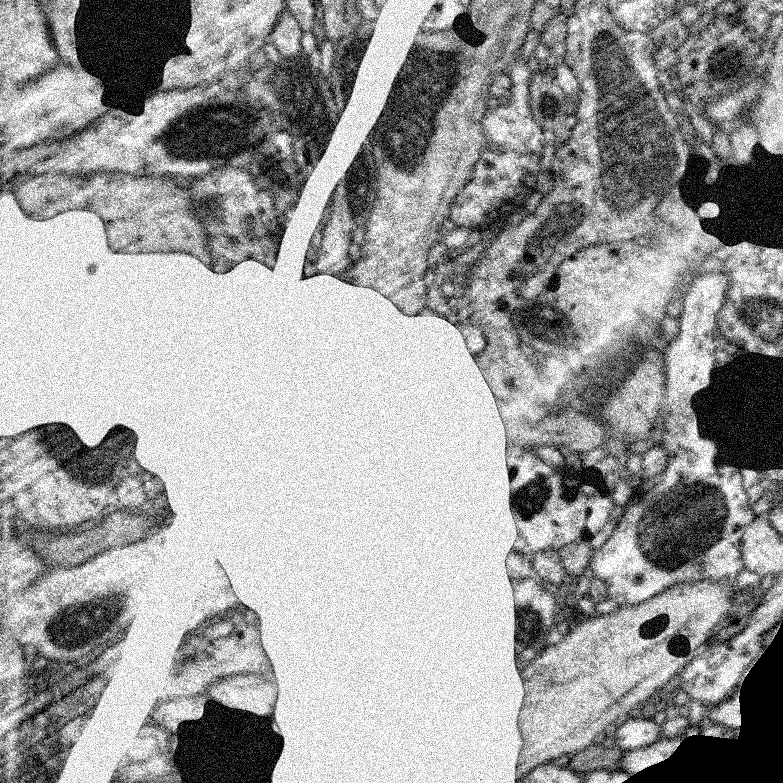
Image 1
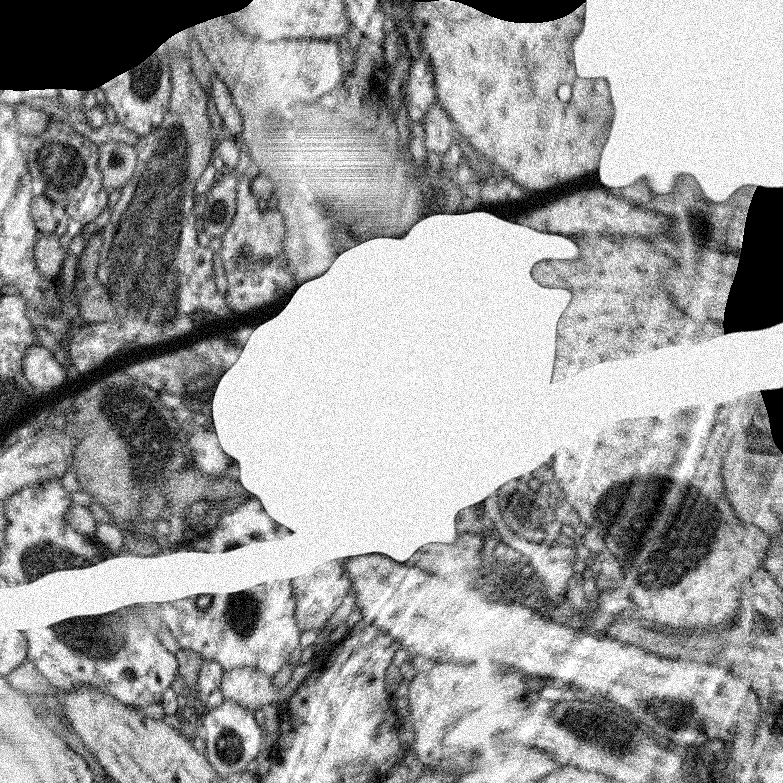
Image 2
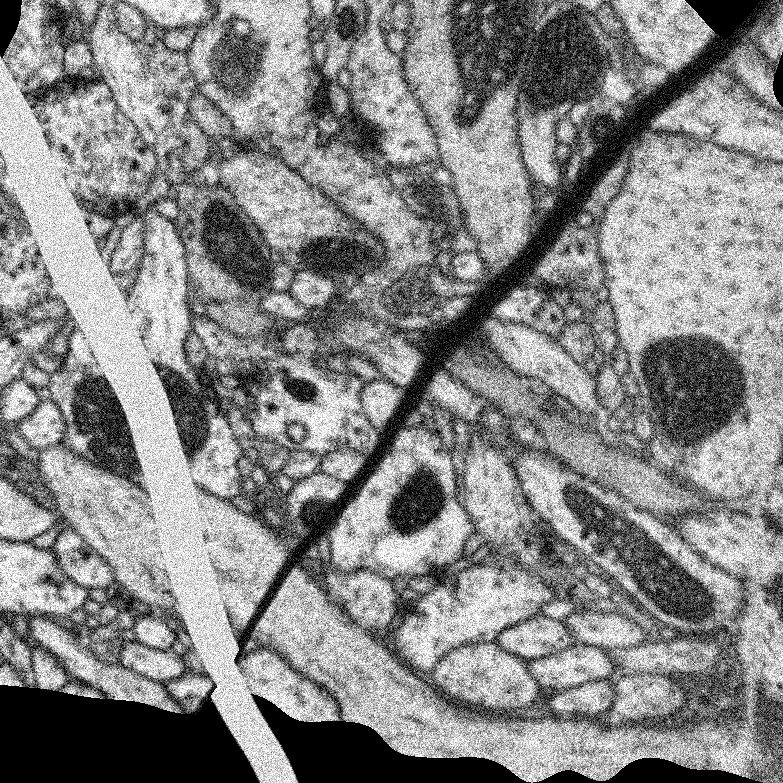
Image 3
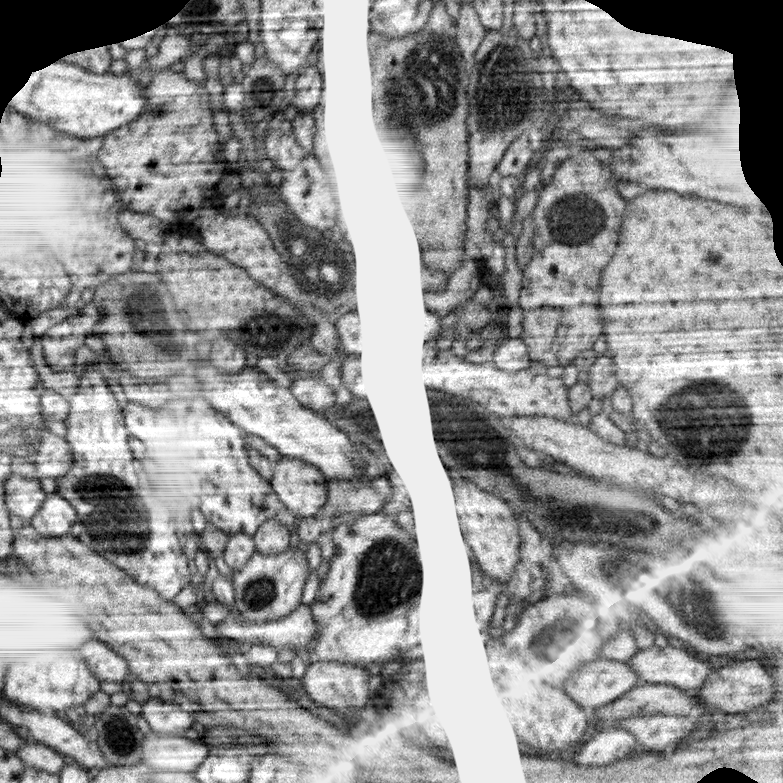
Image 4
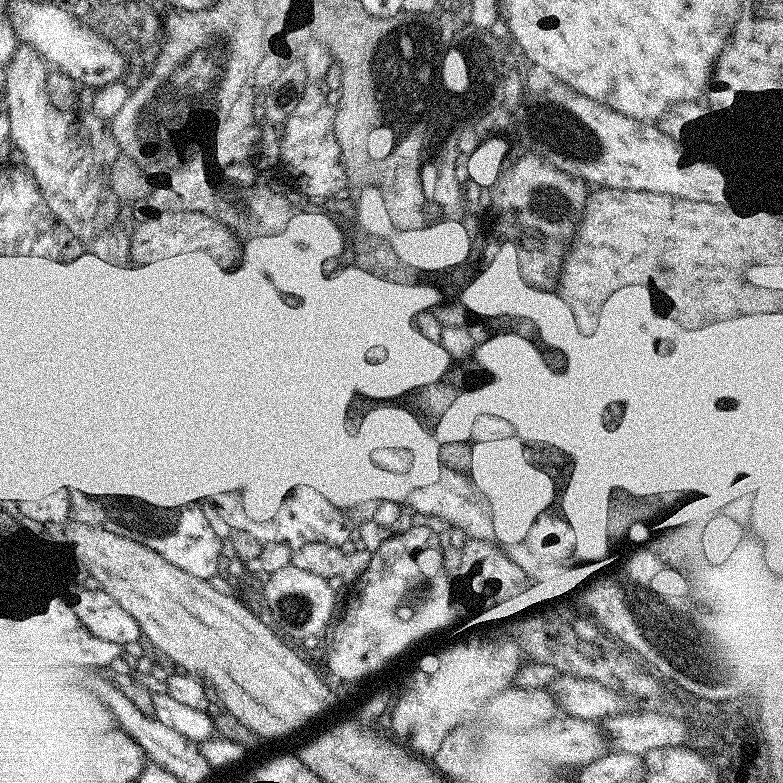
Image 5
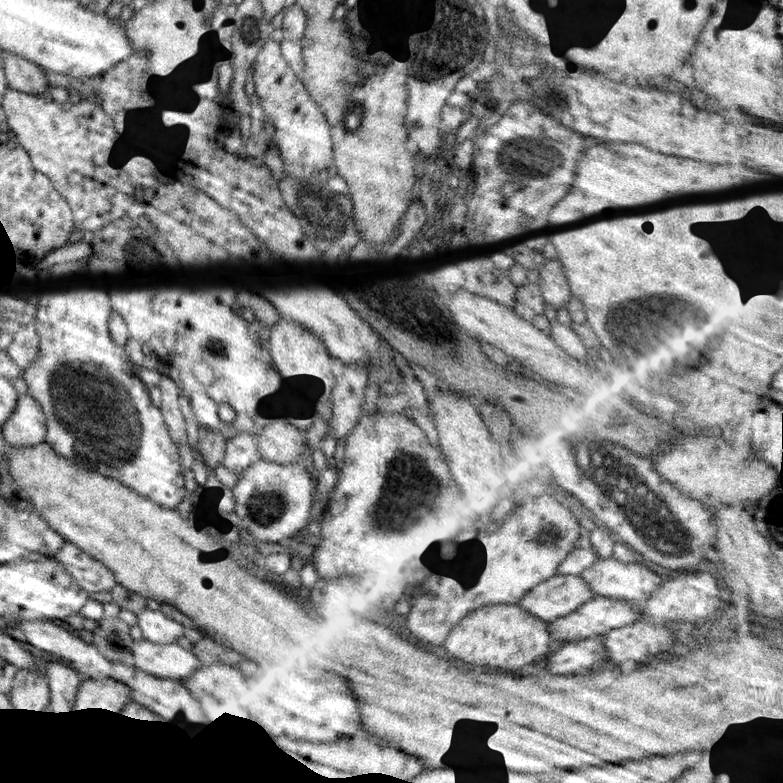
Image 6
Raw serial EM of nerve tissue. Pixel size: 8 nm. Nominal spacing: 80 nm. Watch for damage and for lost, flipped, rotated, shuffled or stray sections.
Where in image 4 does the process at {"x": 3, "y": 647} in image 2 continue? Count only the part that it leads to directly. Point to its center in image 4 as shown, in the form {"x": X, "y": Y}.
{"x": 56, "y": 517}

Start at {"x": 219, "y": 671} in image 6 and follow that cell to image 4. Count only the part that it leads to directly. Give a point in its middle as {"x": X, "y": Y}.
{"x": 226, "y": 776}

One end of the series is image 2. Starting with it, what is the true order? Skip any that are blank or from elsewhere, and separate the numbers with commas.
2, 1, 5, 3, 6, 4

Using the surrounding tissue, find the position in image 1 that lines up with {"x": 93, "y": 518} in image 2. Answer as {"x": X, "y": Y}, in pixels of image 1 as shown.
{"x": 649, "y": 464}

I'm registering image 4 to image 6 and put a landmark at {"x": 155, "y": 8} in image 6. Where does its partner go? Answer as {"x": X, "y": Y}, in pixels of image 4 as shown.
{"x": 159, "y": 73}

